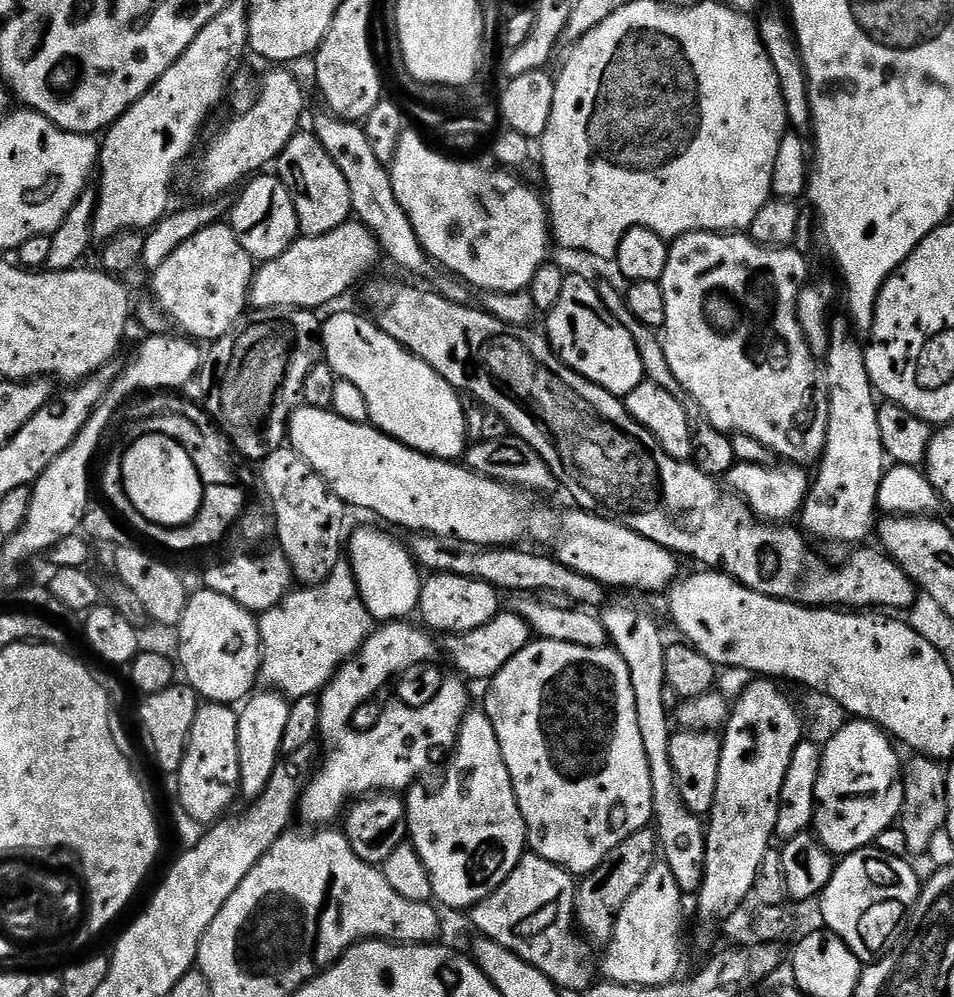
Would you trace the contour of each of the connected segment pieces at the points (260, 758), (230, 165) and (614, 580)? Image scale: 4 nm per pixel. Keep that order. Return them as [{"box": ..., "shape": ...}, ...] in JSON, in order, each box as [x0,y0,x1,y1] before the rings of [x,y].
[{"box":[238,690,292,798],"shape":[[[271,690],[263,691],[249,696],[238,712],[238,770],[240,796],[244,798],[260,796],[266,788],[266,782],[270,782],[270,774],[274,774],[276,765],[281,763],[282,734],[286,730],[286,722],[290,719],[292,709],[287,696]]]},{"box":[196,70,304,198],"shape":[[[272,70],[264,76],[264,81],[260,84],[260,93],[256,96],[256,101],[245,110],[241,116],[236,116],[216,137],[212,140],[212,145],[204,152],[204,161],[200,164],[200,181],[196,188],[204,198],[220,198],[223,192],[228,192],[232,187],[243,185],[253,174],[260,174],[264,168],[273,163],[279,157],[280,151],[294,138],[301,127],[300,115],[304,112],[304,88],[291,76],[288,70]]]},{"box":[540,510,678,594],"shape":[[[583,510],[575,511],[564,512],[561,516],[548,516],[540,524],[540,540],[552,547],[549,548],[551,555],[555,556],[558,562],[609,589],[641,588],[644,592],[661,592],[661,594],[671,589],[678,576],[678,571],[676,572],[678,560],[671,550],[658,546],[658,542],[650,542],[650,538],[642,538],[642,534],[604,516]]]}]

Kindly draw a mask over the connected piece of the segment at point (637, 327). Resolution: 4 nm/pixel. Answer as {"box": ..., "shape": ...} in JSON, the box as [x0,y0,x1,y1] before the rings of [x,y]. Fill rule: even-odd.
{"box":[598,280,737,477],"shape":[[[608,280],[599,281],[598,287],[602,302],[610,310],[610,314],[614,314],[614,318],[618,318],[618,322],[622,322],[622,326],[626,326],[626,330],[630,330],[630,338],[634,338],[634,346],[638,346],[638,354],[642,358],[646,379],[662,386],[662,390],[667,390],[682,405],[682,410],[686,410],[686,418],[692,427],[692,446],[696,467],[701,468],[710,477],[723,477],[731,470],[732,465],[737,463],[734,446],[732,445],[732,436],[727,432],[719,432],[718,429],[713,428],[711,424],[706,422],[706,417],[700,411],[696,399],[684,389],[682,382],[678,382],[678,378],[674,378],[674,370],[670,370],[670,362],[666,362],[664,341],[658,335],[657,329],[642,326],[642,322],[638,322],[638,318],[634,318],[634,314],[630,314],[625,293],[621,289],[619,292]]]}

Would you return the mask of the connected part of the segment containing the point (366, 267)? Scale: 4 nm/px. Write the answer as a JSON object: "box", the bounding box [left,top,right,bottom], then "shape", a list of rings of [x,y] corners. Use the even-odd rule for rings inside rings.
{"box":[250,218,382,310],"shape":[[[350,218],[342,226],[321,236],[300,236],[278,258],[265,260],[255,269],[252,278],[250,304],[253,309],[261,308],[306,308],[320,310],[323,304],[332,304],[339,296],[344,296],[376,263],[382,260],[380,244],[376,236],[365,224]]]}

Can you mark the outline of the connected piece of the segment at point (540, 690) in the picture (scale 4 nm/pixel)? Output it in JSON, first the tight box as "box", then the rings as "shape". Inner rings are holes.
{"box":[483,639,653,878],"shape":[[[533,639],[527,644],[498,674],[487,681],[488,693],[484,696],[483,712],[490,718],[494,726],[494,734],[498,734],[498,746],[502,746],[502,758],[506,762],[506,770],[510,770],[510,782],[514,786],[514,794],[518,798],[518,810],[522,810],[522,818],[528,831],[528,848],[546,862],[554,862],[559,868],[565,868],[573,877],[583,878],[594,871],[630,834],[649,827],[653,823],[652,787],[650,786],[650,766],[646,762],[646,749],[642,746],[642,734],[638,731],[638,710],[634,708],[634,686],[630,686],[630,670],[626,670],[626,662],[616,653],[615,648],[587,648],[586,646],[570,646],[566,642]]]}

